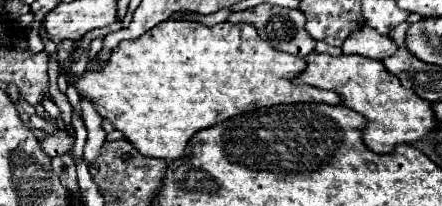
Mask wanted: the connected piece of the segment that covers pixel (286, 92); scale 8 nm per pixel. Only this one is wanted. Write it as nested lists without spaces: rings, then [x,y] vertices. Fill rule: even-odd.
[[[167,20],[135,40],[119,42],[109,62],[101,70],[93,70],[89,64],[89,68],[75,80],[75,88],[81,96],[89,98],[95,110],[117,130],[121,130],[141,154],[163,160],[177,160],[185,156],[191,134],[225,122],[235,114],[297,102],[323,102],[339,106],[341,98],[333,90],[319,90],[293,82],[293,78],[299,76],[299,72],[305,68],[307,62],[303,58],[271,48],[257,36],[255,26],[251,24],[221,22],[215,26],[205,26],[191,20]]]

